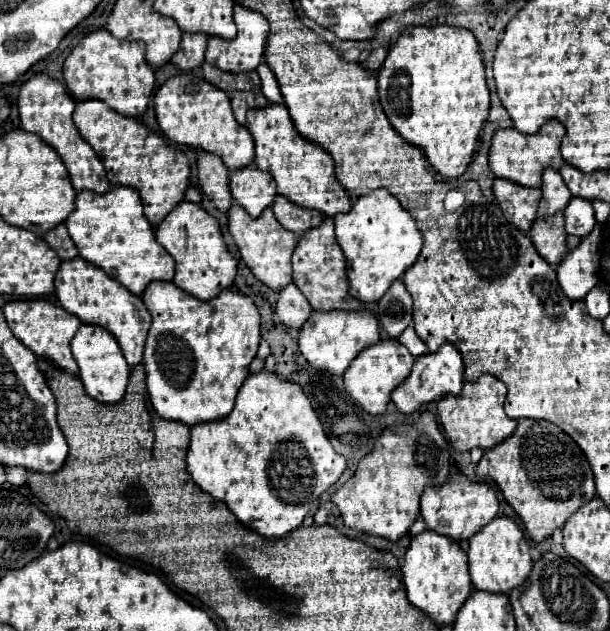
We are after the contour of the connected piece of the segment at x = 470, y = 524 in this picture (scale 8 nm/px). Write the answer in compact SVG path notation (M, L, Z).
M453 469L443 485L427 487L421 495L421 515L427 527L455 541L469 539L471 533L477 533L483 525L487 525L487 521L491 521L491 517L497 515L497 509L499 501L495 491L485 483L469 481L459 469Z

